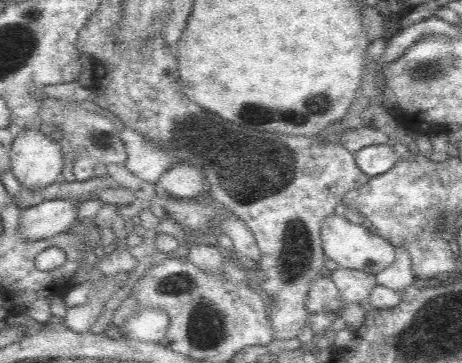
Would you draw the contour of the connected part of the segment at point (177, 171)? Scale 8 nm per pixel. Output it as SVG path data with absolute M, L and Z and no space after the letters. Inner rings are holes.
M174 164L161 175L157 184L161 184L163 189L175 198L195 198L207 188L203 186L203 176L187 164Z

